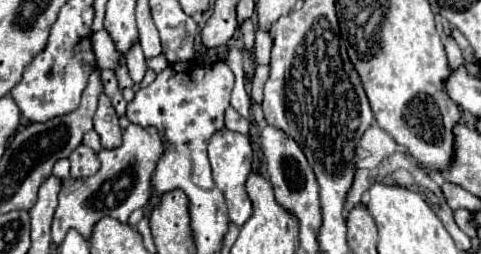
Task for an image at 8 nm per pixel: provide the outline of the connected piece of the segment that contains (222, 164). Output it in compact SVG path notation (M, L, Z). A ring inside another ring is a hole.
M219 130L213 134L209 142L209 160L213 168L213 182L215 186L225 194L227 208L229 208L229 220L237 226L243 226L251 218L251 200L245 192L245 180L251 170L251 160L253 160L253 150L251 150L251 140L249 136L229 132L229 130Z

